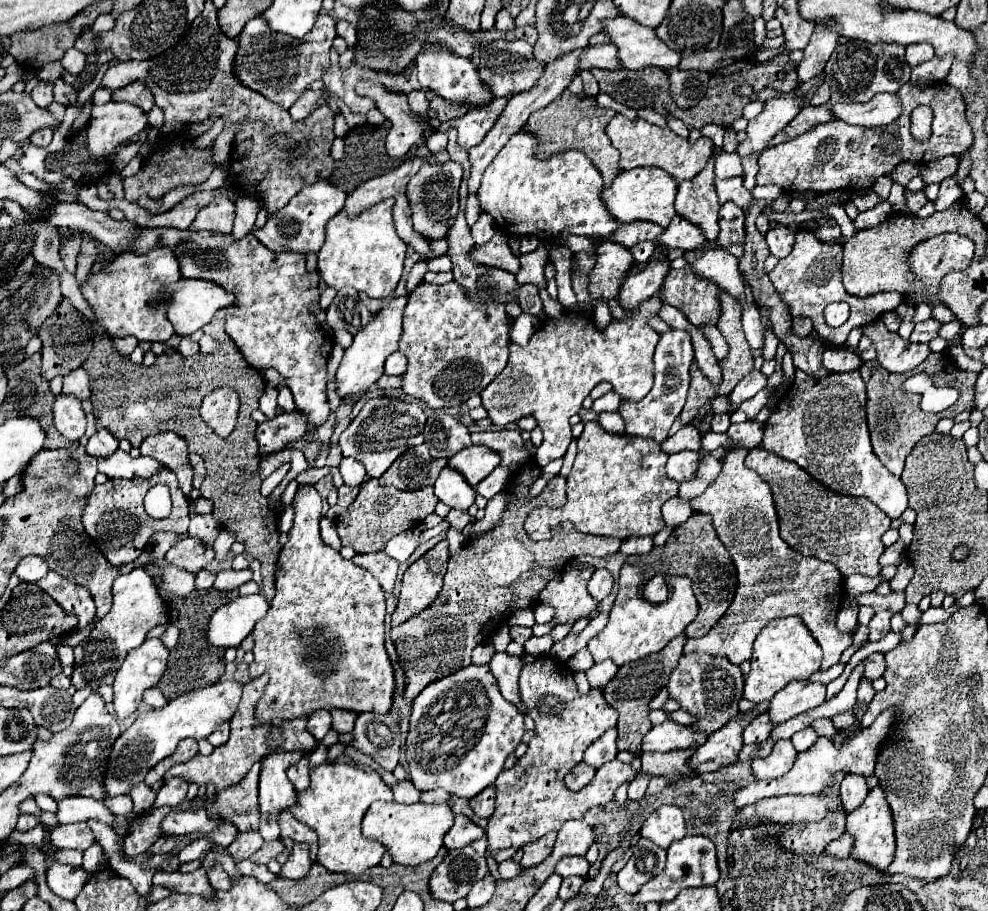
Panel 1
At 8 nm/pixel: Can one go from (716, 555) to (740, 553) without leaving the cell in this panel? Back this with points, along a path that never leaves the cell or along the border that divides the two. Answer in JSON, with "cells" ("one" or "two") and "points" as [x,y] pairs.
{"cells":"two","points":[[727,609],[731,605],[737,589],[737,571],[734,562],[731,560],[731,555],[727,552],[725,546],[717,538],[710,515],[694,511]]}

